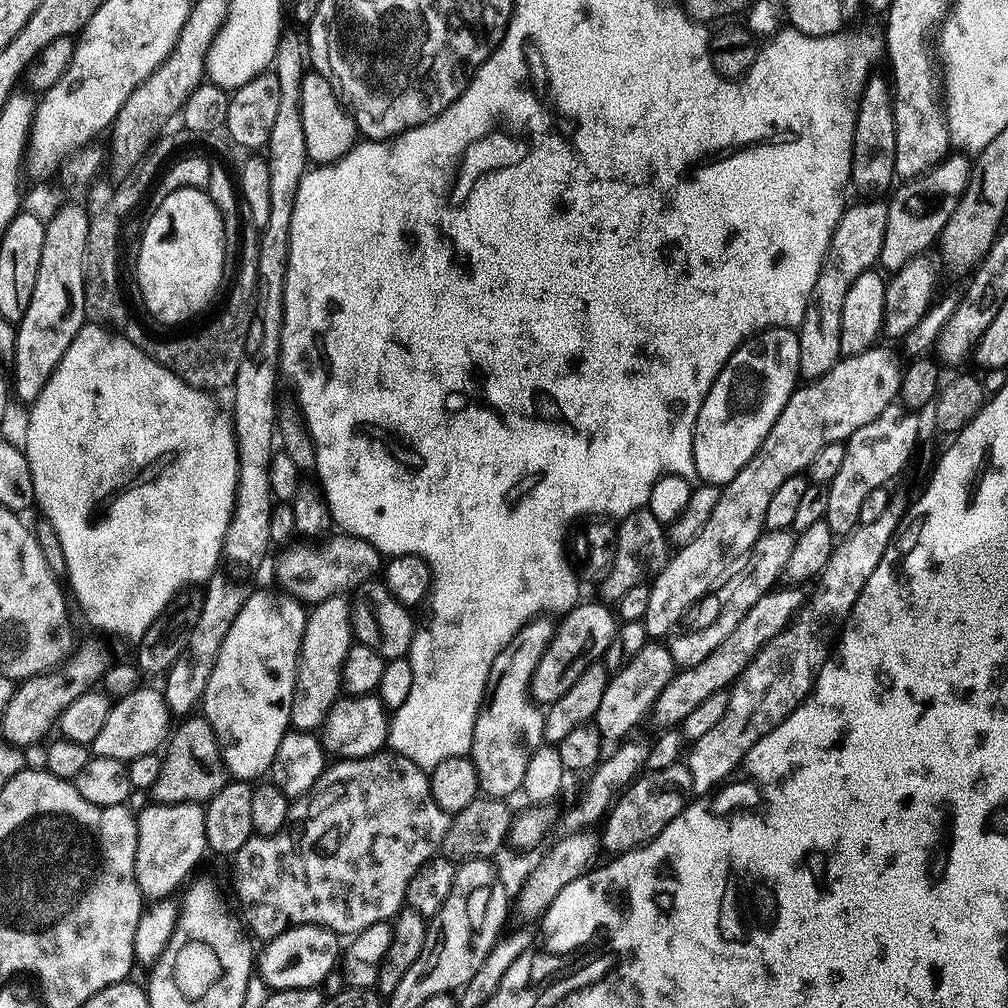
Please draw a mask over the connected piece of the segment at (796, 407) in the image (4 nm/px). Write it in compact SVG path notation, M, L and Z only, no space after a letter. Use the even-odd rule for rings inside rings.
M881 346L868 348L857 356L845 356L833 366L826 374L822 374L816 380L801 383L793 392L792 397L786 402L786 406L778 414L774 426L770 426L770 434L762 442L762 446L734 474L734 478L728 484L720 488L720 497L706 522L698 530L693 540L687 541L684 548L677 556L672 556L664 564L664 569L656 576L656 581L650 584L650 606L646 606L646 614L643 618L644 629L649 637L664 638L668 631L687 614L690 613L705 599L707 592L717 587L737 567L736 564L745 559L751 552L754 542L764 532L764 519L766 509L770 507L770 498L778 494L778 486L786 482L786 478L799 476L807 469L810 458L822 450L822 446L839 444L847 441L866 422L874 422L886 406L890 406L900 395L901 365L896 365L896 360Z

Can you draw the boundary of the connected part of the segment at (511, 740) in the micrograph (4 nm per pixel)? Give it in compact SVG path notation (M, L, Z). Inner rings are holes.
M541 614L531 620L514 634L503 650L494 658L488 675L488 687L484 694L484 702L476 709L474 734L472 735L472 751L470 759L478 770L480 792L488 798L509 798L522 789L522 778L526 778L526 762L530 762L532 753L541 747L544 739L544 712L532 701L528 691L532 688L532 675L540 668L542 654L548 649L548 643L556 632L556 624L547 615Z

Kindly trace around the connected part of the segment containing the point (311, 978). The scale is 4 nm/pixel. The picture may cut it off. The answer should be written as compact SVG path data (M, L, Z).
M303 924L297 928L278 934L278 938L263 945L264 953L258 956L258 976L269 989L277 988L315 988L323 985L327 975L334 971L342 956L342 944L337 933L329 928L319 928L316 924Z

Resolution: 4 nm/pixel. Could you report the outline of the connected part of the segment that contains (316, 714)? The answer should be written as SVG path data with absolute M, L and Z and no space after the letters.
M347 595L331 596L321 604L311 605L304 621L302 646L300 647L300 663L296 666L296 689L292 699L293 729L302 732L312 732L319 729L328 717L328 711L335 706L342 695L342 672L348 651L352 649L354 633L352 631L352 605Z

